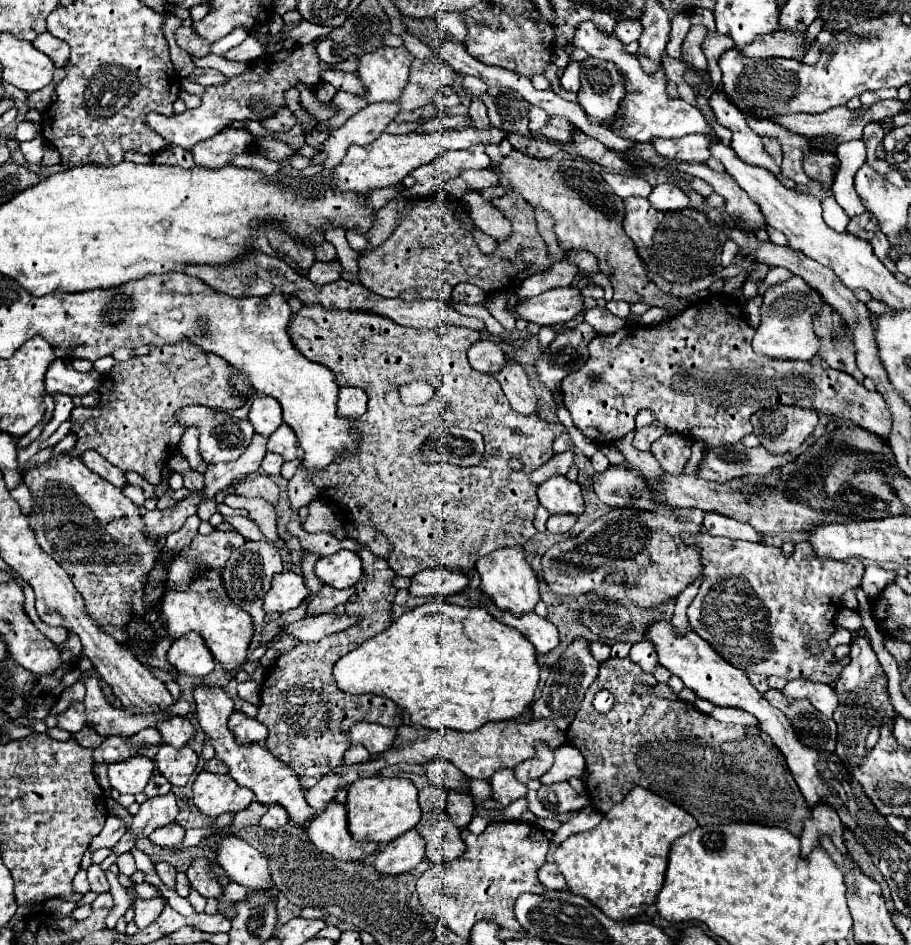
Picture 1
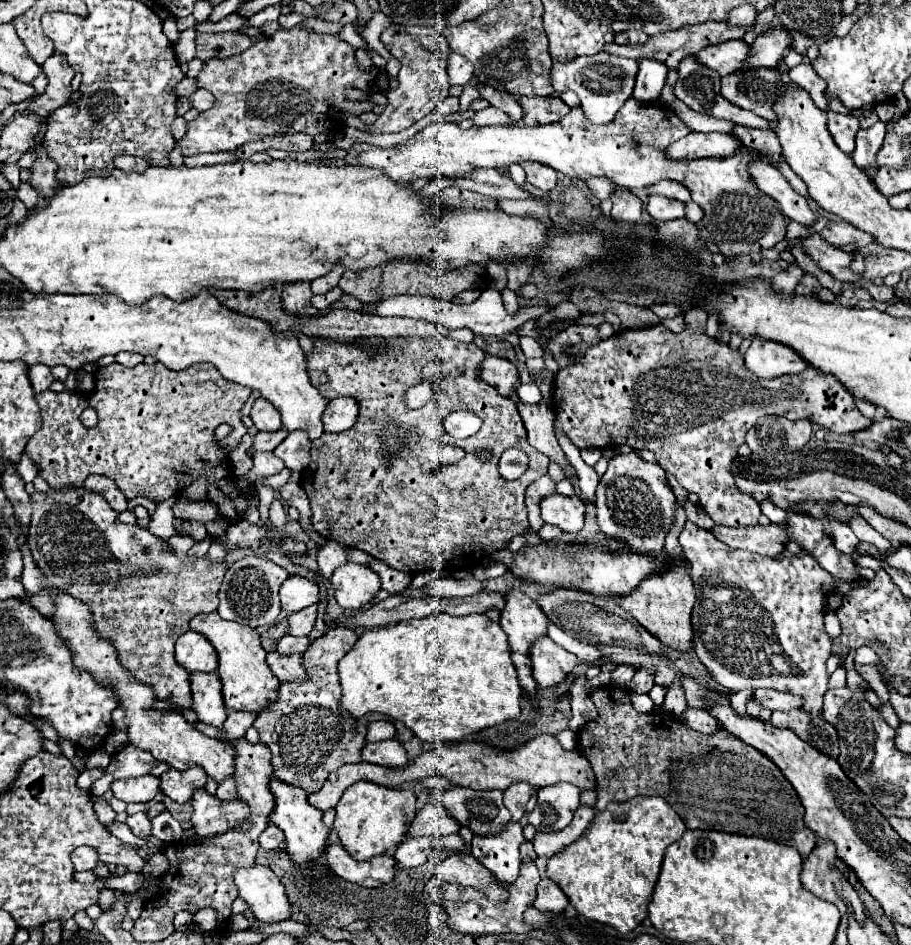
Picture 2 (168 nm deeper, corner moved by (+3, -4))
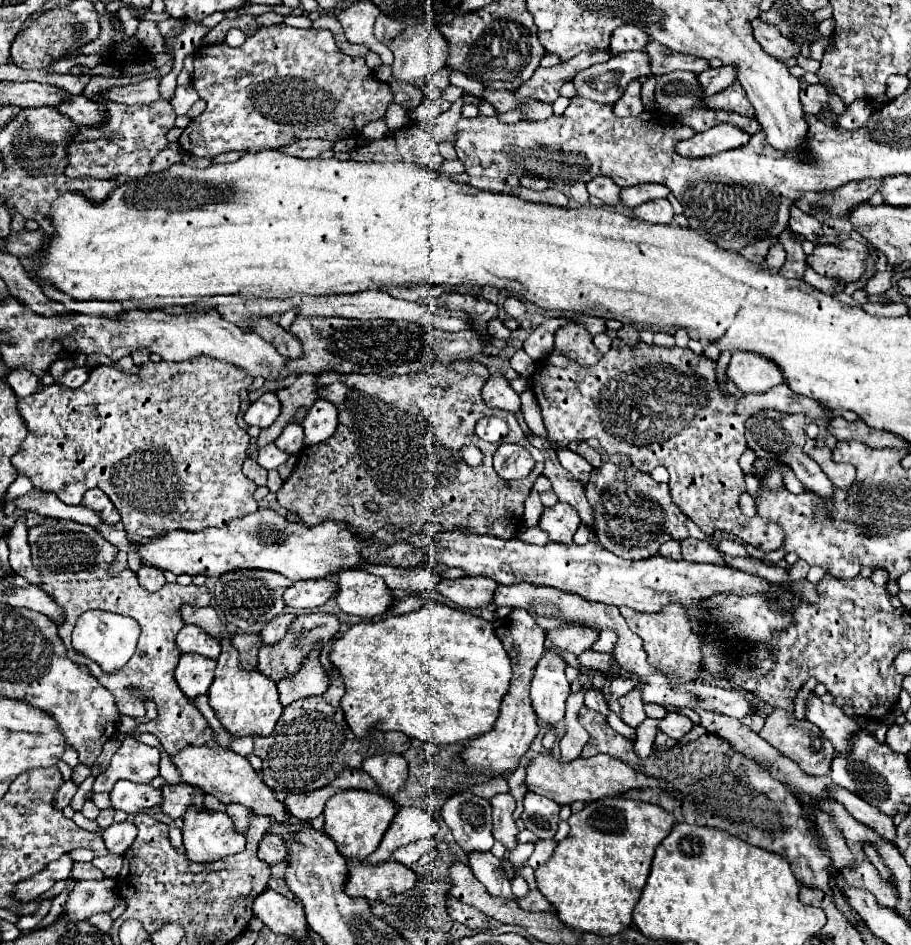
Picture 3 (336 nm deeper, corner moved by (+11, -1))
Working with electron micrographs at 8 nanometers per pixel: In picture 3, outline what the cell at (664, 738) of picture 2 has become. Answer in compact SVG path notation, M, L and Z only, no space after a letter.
M583 706L579 710L579 722L589 732L589 740L581 752L583 758L591 758L595 754L609 754L613 758L619 758L633 770L667 780L683 794L681 800L675 800L671 794L651 788L645 790L643 798L641 790L633 790L631 794L627 792L623 796L661 806L663 810L671 812L677 822L717 828L737 838L743 838L749 844L781 854L789 860L795 878L803 886L815 886L817 890L827 892L827 896L833 896L833 890L829 886L831 860L827 852L821 848L819 840L815 838L815 828L807 822L807 814L803 812L801 800L793 796L793 792L787 786L771 778L767 770L763 770L755 762L747 760L745 756L737 754L731 746L727 746L727 740L715 734L703 734L687 746L655 750L649 758L639 758L633 752L633 740L623 738L611 726L607 726L607 718L599 712Z

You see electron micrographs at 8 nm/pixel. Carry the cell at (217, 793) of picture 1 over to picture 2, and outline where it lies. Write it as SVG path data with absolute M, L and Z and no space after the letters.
M205 789L193 793L193 829L201 837L225 833L249 817L249 807L241 799L221 801Z

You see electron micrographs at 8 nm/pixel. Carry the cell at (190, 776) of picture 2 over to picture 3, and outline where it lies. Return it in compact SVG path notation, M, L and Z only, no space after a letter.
M167 784L163 788L163 800L165 800L161 806L163 814L167 814L171 818L181 818L191 806L195 806L197 810L203 810L205 794L203 794L203 790L199 790L195 786Z

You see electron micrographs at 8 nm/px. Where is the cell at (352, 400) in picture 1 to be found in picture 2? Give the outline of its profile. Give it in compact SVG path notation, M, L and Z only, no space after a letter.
M349 397L333 399L321 417L325 431L341 433L341 431L349 429L357 421L357 415L359 415L357 409L359 409L359 403L355 399L349 399Z

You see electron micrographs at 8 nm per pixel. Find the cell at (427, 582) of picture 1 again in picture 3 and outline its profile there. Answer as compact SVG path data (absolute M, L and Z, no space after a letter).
M465 576L457 580L443 580L437 586L437 592L445 596L449 602L455 604L455 608L461 610L473 610L473 608L487 608L491 604L491 598L495 594L495 588L499 584L491 578L475 578Z

